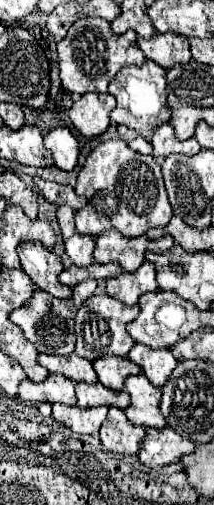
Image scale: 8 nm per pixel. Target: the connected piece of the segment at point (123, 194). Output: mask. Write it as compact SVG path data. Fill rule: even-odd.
M121 138L101 142L87 156L85 166L79 170L75 192L87 198L87 204L75 214L77 232L93 238L109 228L115 228L125 236L145 234L149 228L165 226L173 216L161 176L161 166L153 156L133 152Z

